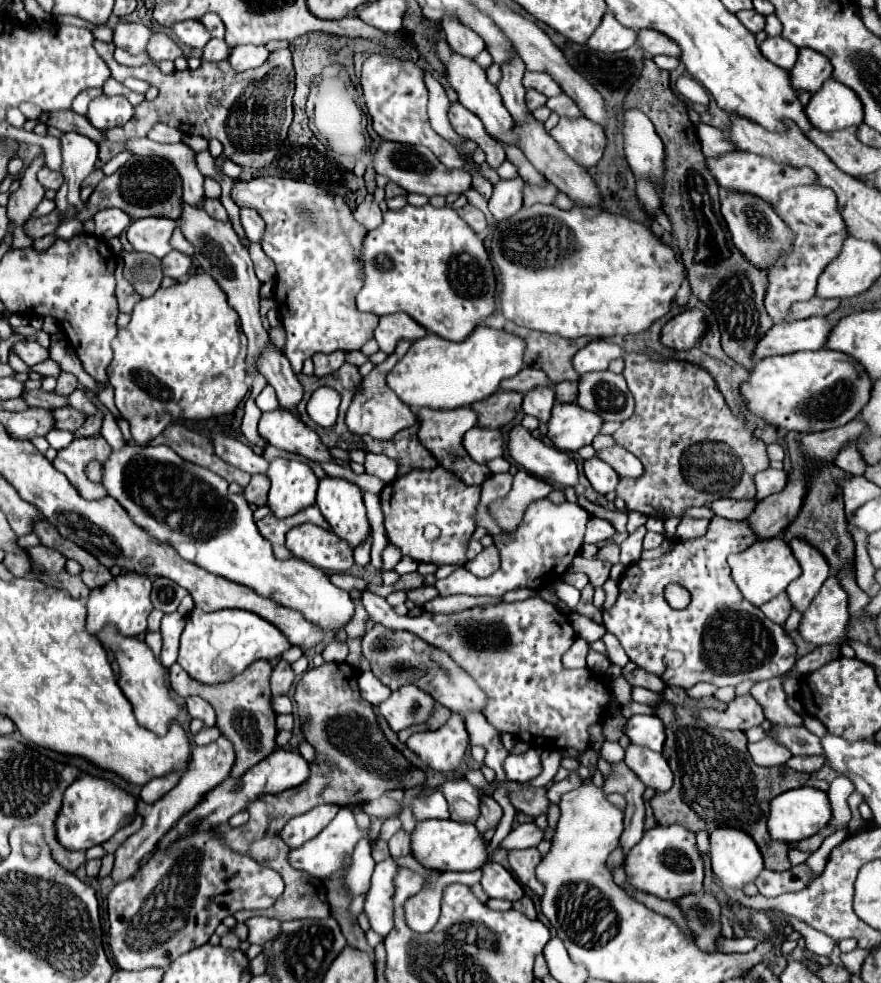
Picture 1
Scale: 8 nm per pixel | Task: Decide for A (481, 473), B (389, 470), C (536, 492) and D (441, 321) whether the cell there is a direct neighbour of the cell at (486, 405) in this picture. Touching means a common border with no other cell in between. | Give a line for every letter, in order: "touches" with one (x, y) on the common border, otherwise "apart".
A: touches (476, 414)
B: apart
C: apart
D: apart

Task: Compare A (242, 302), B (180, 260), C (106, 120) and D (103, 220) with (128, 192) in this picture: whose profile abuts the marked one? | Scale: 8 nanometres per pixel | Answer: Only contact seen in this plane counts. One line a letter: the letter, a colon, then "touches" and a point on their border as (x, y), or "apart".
A: touches (181, 211)
B: apart
C: apart
D: touches (116, 208)

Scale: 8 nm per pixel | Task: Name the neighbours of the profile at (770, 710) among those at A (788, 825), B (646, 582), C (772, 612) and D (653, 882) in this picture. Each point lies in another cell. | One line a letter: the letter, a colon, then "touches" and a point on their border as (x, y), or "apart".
A: apart
B: touches (770, 678)
C: apart
D: apart

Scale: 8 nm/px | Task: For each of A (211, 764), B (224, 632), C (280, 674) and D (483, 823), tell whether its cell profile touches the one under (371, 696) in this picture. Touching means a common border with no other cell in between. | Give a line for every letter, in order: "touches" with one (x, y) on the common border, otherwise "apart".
A: apart
B: apart
C: apart
D: apart

